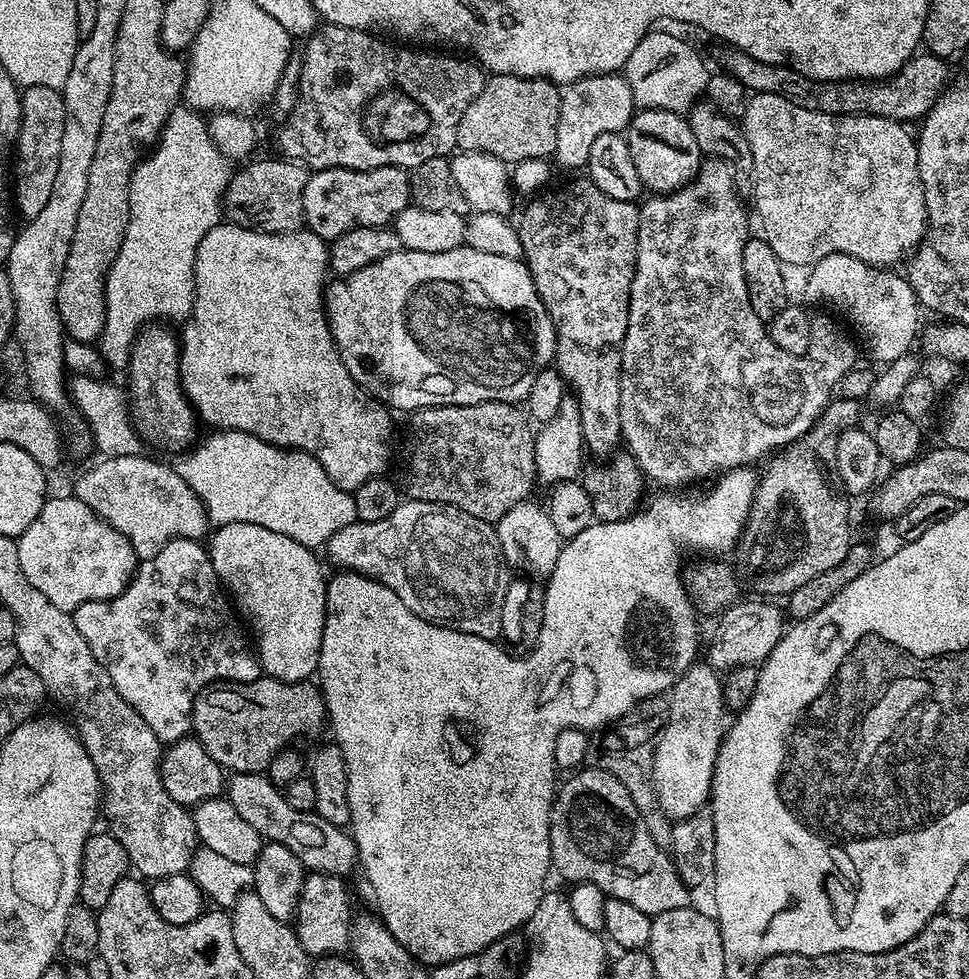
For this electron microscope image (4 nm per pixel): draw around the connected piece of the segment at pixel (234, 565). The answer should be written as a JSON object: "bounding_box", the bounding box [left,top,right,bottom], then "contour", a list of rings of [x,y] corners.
{"bounding_box":[210,522,328,684],"contour":[[[246,522],[219,525],[211,533],[211,540],[210,555],[216,577],[230,593],[235,607],[241,613],[244,611],[248,615],[248,620],[256,631],[254,651],[259,659],[263,675],[291,684],[307,681],[311,677],[308,675],[313,675],[318,666],[328,589],[326,575],[324,576],[319,562],[316,561],[317,553],[313,549],[294,542],[294,538],[286,538],[286,534],[274,534],[274,530],[266,530],[262,526],[254,526]]]}

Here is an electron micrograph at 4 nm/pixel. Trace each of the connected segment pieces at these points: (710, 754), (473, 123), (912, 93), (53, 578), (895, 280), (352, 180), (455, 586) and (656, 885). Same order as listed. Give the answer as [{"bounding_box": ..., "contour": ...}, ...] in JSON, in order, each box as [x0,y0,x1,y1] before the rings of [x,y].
[{"bounding_box":[652,664,728,822],"contour":[[[691,664],[672,685],[668,712],[653,747],[652,784],[661,813],[672,822],[701,811],[711,797],[713,768],[727,735],[728,711],[724,707],[724,685],[711,664]]]},{"bounding_box":[457,75,561,166],"contour":[[[489,75],[462,122],[457,145],[465,152],[485,152],[515,166],[521,160],[543,160],[556,151],[561,89],[550,80],[525,76]]]},{"bounding_box":[719,47,949,122],"contour":[[[725,47],[720,56],[719,67],[729,72],[749,93],[778,94],[802,110],[818,110],[818,114],[835,116],[877,116],[897,122],[923,121],[936,99],[949,83],[948,68],[943,59],[931,54],[913,55],[893,74],[884,80],[815,80],[798,74],[787,64],[758,62],[737,48]]]},{"bounding_box":[16,494,138,614],"contour":[[[74,494],[45,499],[38,518],[26,526],[16,545],[22,574],[30,586],[42,590],[54,606],[69,614],[87,600],[113,600],[138,567],[138,557],[128,539]]]},{"bounding_box":[804,252,922,366],"contour":[[[832,252],[822,258],[811,265],[809,272],[812,273],[804,284],[805,298],[812,304],[829,304],[833,313],[841,312],[864,339],[869,354],[881,360],[881,365],[887,366],[913,351],[912,343],[915,340],[917,343],[918,329],[921,327],[922,308],[914,290],[901,273],[899,276],[896,270],[875,268],[873,264],[841,252]]]},{"bounding_box":[302,168,412,242],"contour":[[[321,168],[313,171],[306,182],[306,190],[302,194],[302,210],[307,231],[322,237],[325,242],[337,240],[346,230],[354,230],[362,226],[383,228],[393,223],[394,217],[403,208],[409,207],[412,191],[408,185],[409,173],[403,168],[371,168],[363,172],[353,168]]]},{"bounding_box":[328,499,510,642],"contour":[[[405,499],[382,522],[357,520],[328,539],[328,556],[340,570],[357,572],[382,582],[416,616],[450,622],[459,632],[493,642],[501,639],[502,598],[510,569],[504,561],[495,527],[449,504]]]},{"bounding_box":[548,766,690,917],"contour":[[[589,766],[581,767],[579,770],[573,771],[569,776],[572,777],[565,784],[563,781],[559,785],[555,801],[552,805],[552,825],[548,831],[548,841],[550,842],[550,850],[552,851],[552,868],[555,875],[557,872],[562,879],[568,880],[567,882],[571,882],[572,884],[593,884],[594,886],[598,886],[598,890],[602,890],[605,896],[622,898],[622,902],[630,902],[630,906],[642,910],[642,914],[651,917],[656,917],[670,910],[689,907],[690,900],[688,900],[688,895],[690,895],[690,889],[688,885],[682,882],[680,875],[672,864],[671,855],[661,845],[656,844],[654,838],[650,838],[650,830],[646,830],[646,822],[642,818],[638,806],[634,806],[632,796],[627,793],[626,787],[622,786],[622,782],[613,773]]]}]

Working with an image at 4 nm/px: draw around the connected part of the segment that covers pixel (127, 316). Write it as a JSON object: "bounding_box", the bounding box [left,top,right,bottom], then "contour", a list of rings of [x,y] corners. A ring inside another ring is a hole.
{"bounding_box":[98,106,233,369],"contour":[[[177,106],[165,122],[159,140],[132,172],[126,234],[107,276],[104,277],[106,322],[98,347],[100,357],[109,369],[127,369],[132,343],[140,329],[149,322],[164,318],[160,316],[169,316],[172,320],[183,322],[192,313],[192,303],[196,297],[198,242],[202,242],[202,238],[215,224],[221,223],[224,191],[228,189],[233,171],[233,165],[210,138],[208,120],[195,108]]]}

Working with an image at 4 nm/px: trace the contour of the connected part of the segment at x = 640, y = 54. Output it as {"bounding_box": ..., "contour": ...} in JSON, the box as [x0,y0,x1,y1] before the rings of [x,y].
{"bounding_box":[622,30,710,114],"contour":[[[653,30],[634,46],[634,54],[630,54],[624,63],[622,75],[630,86],[632,102],[637,109],[657,108],[687,114],[692,105],[707,93],[710,68],[682,37]]]}

